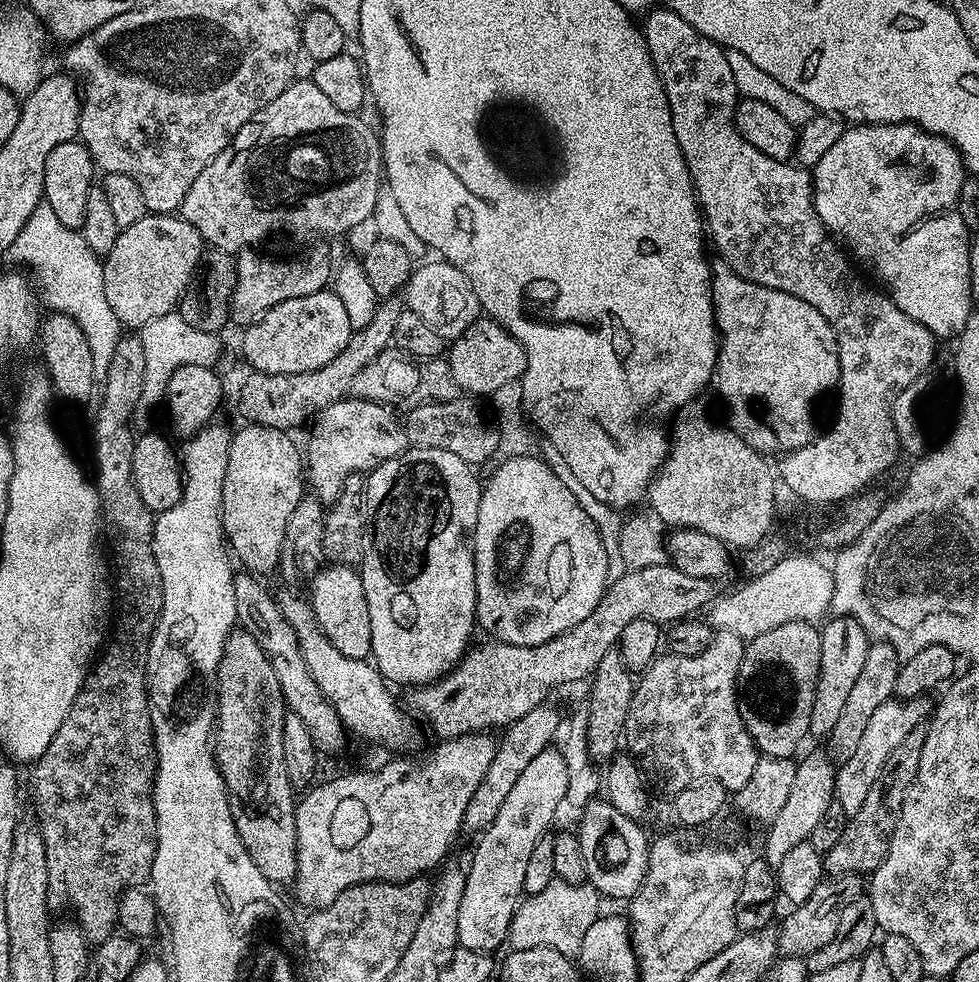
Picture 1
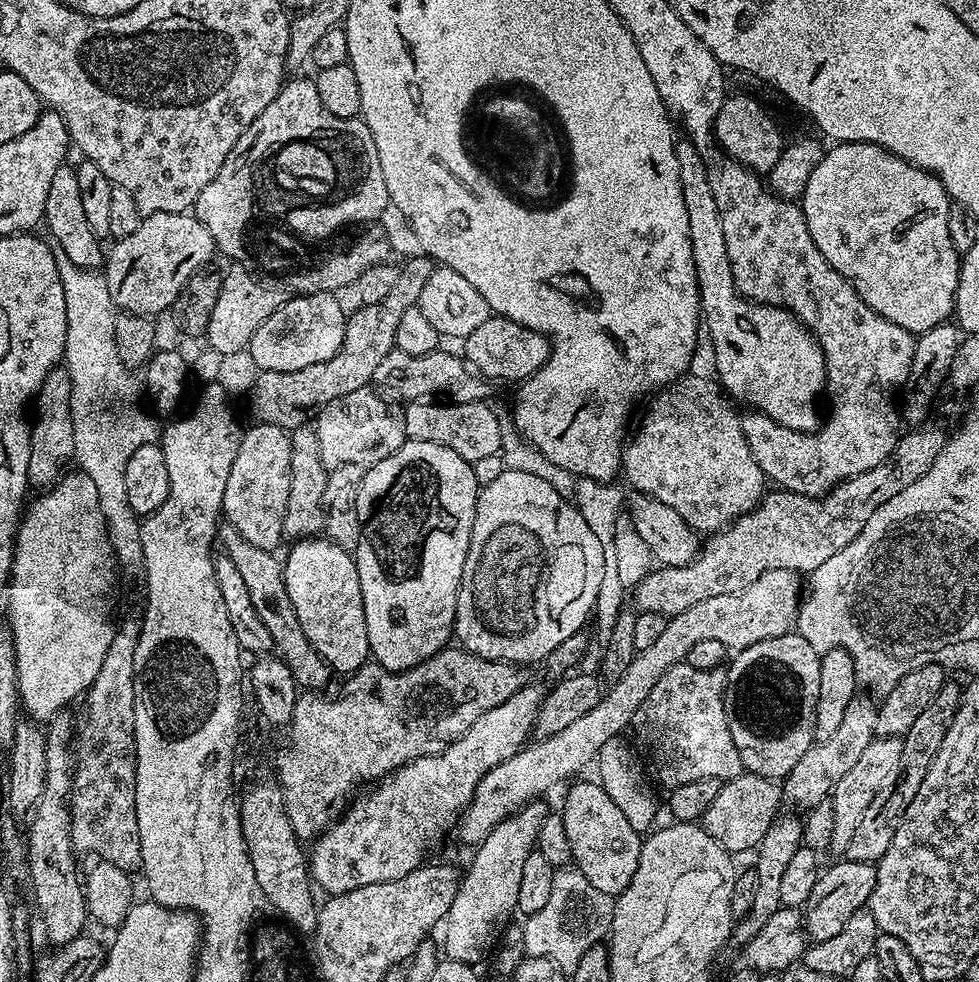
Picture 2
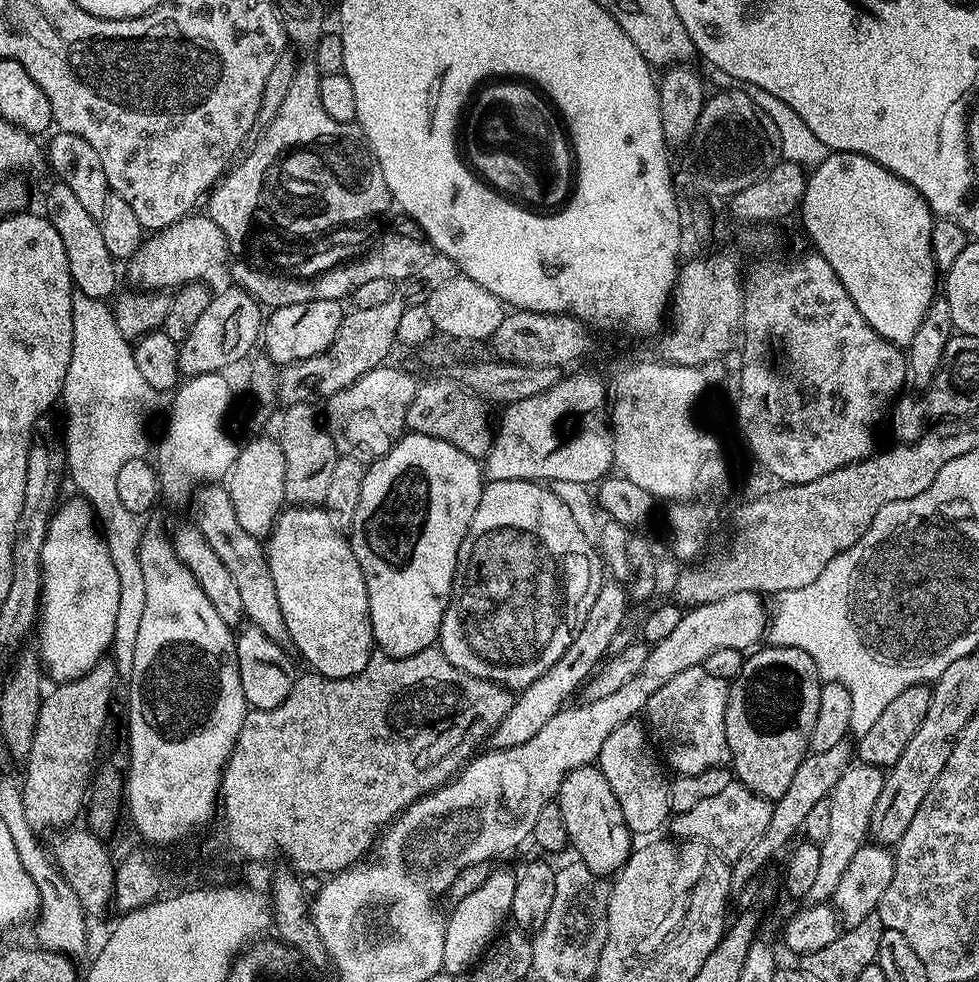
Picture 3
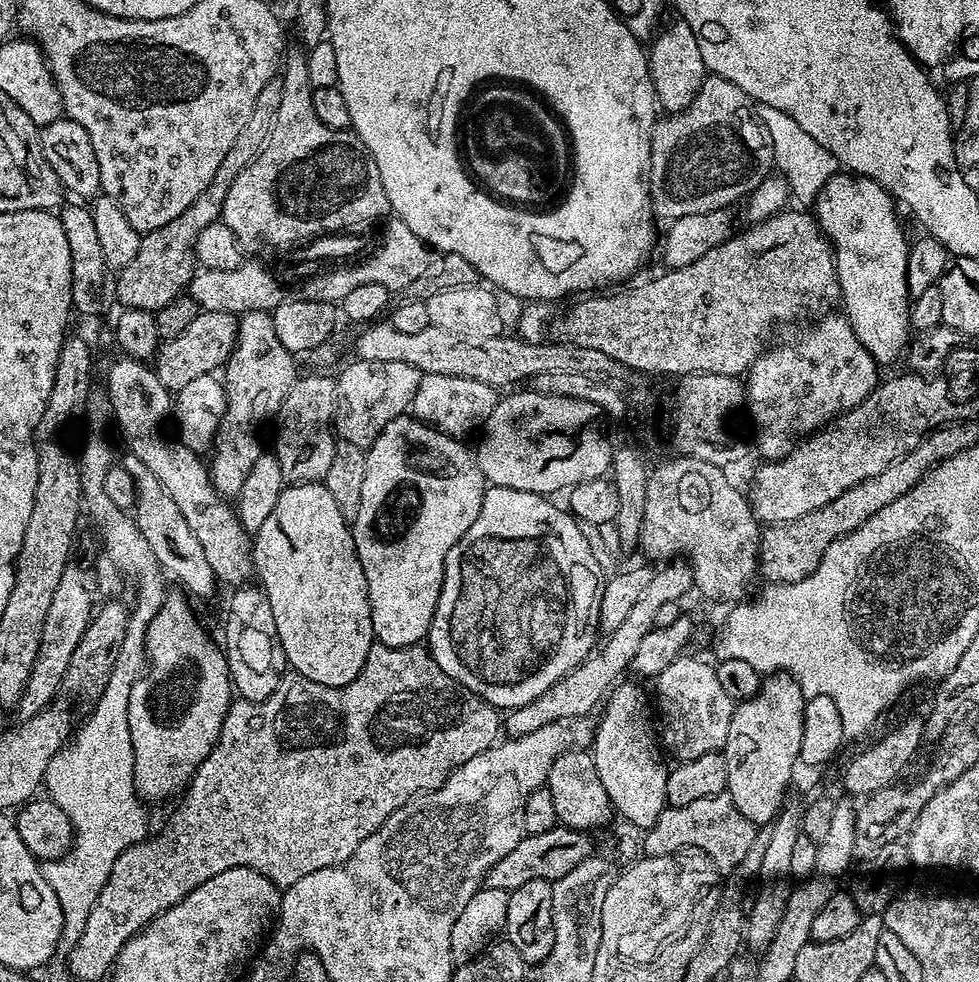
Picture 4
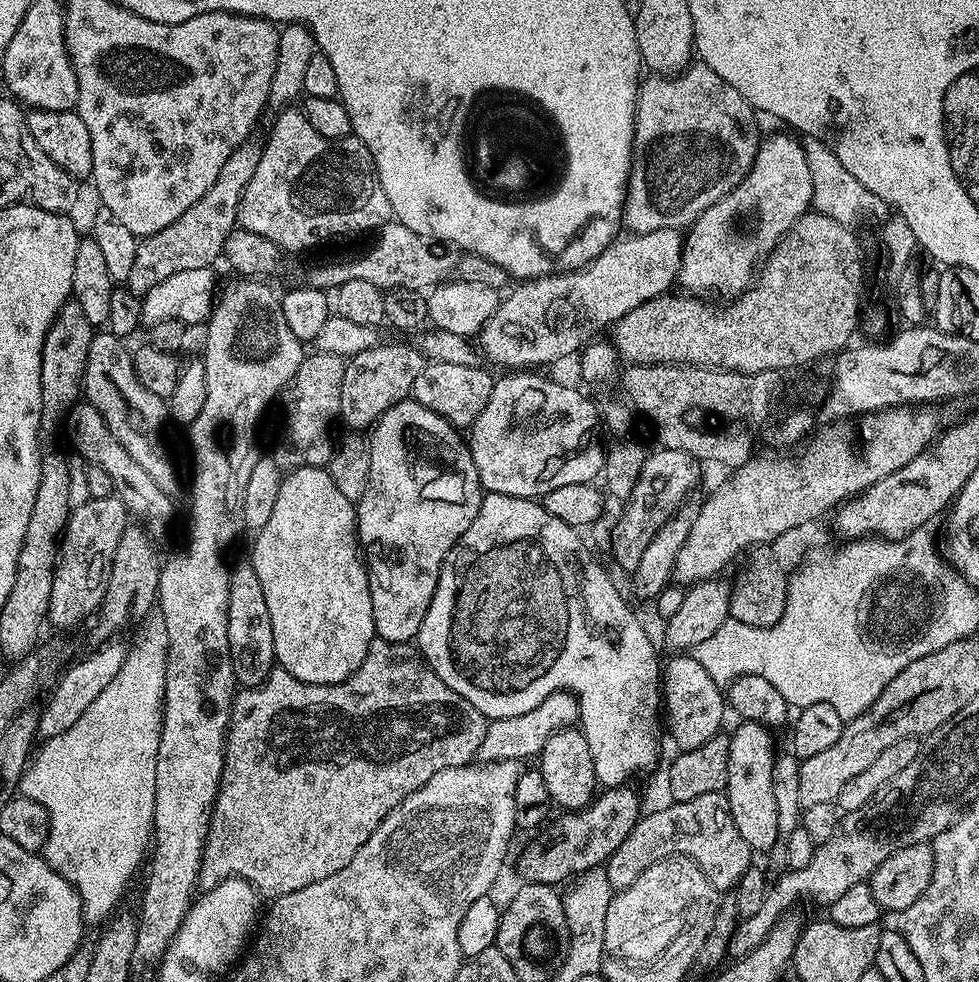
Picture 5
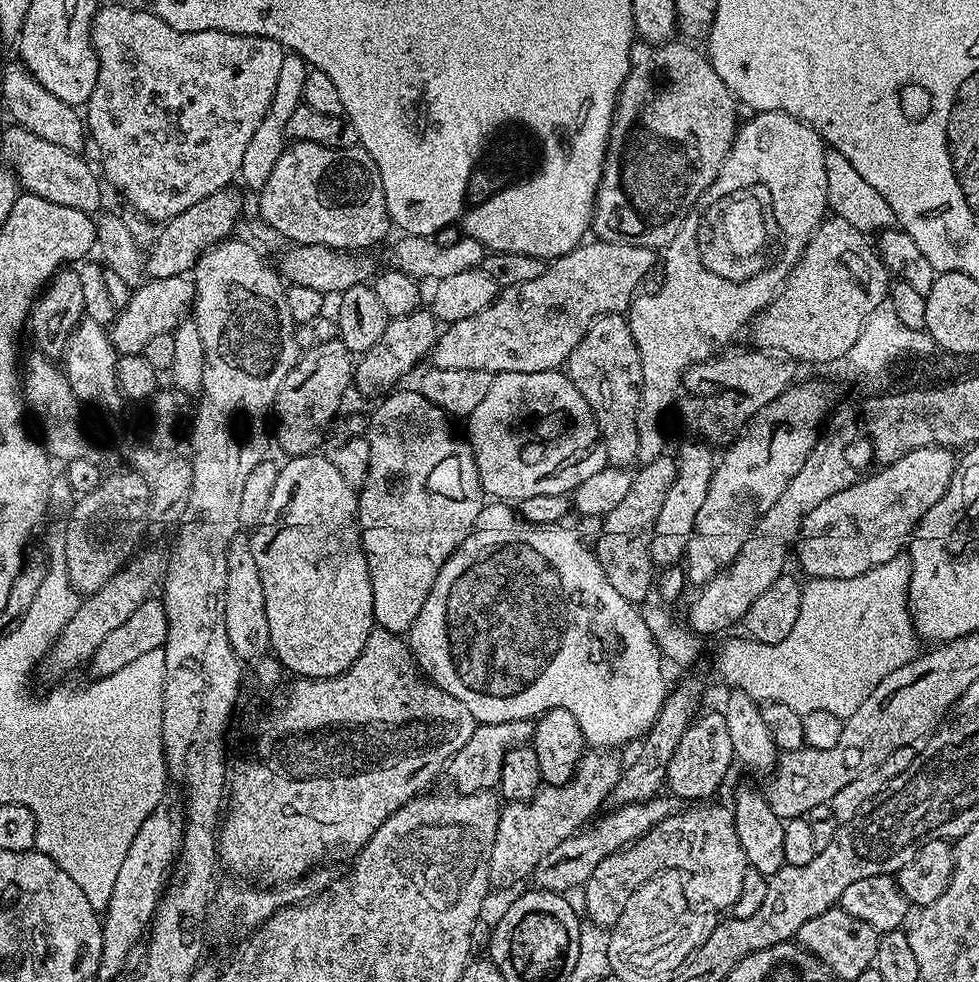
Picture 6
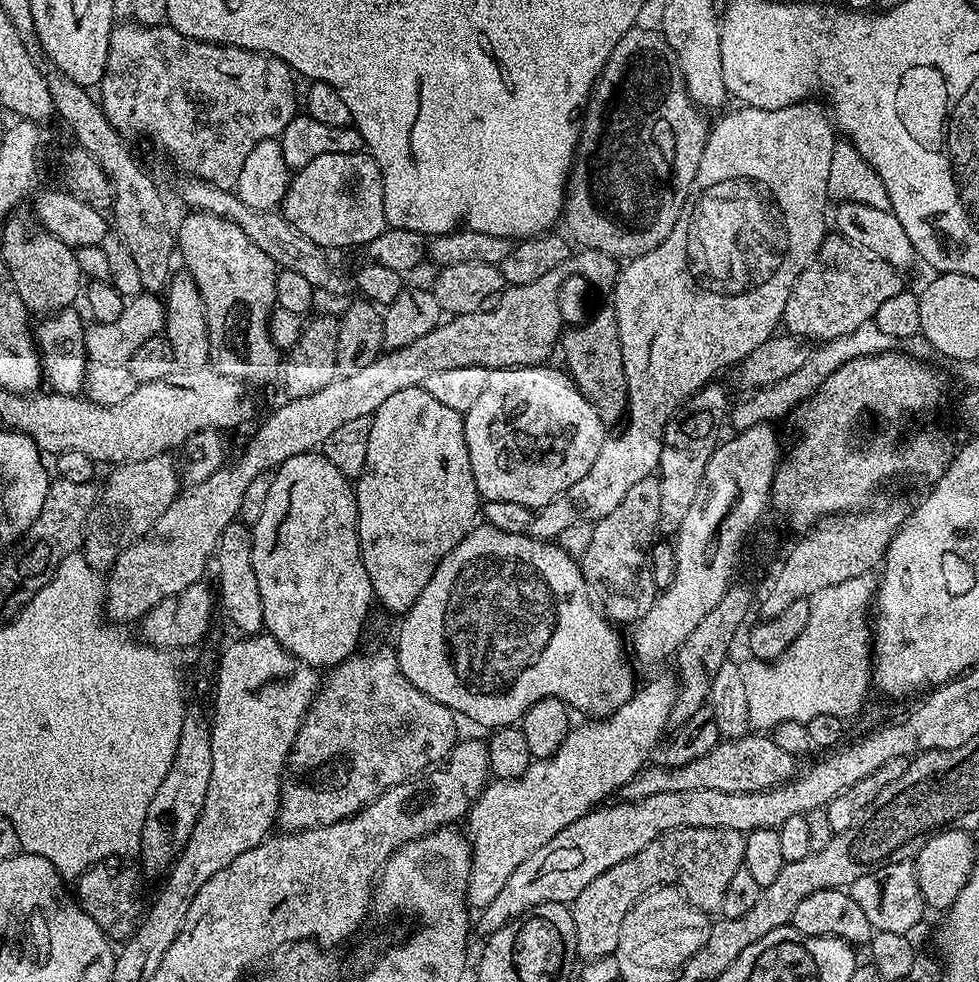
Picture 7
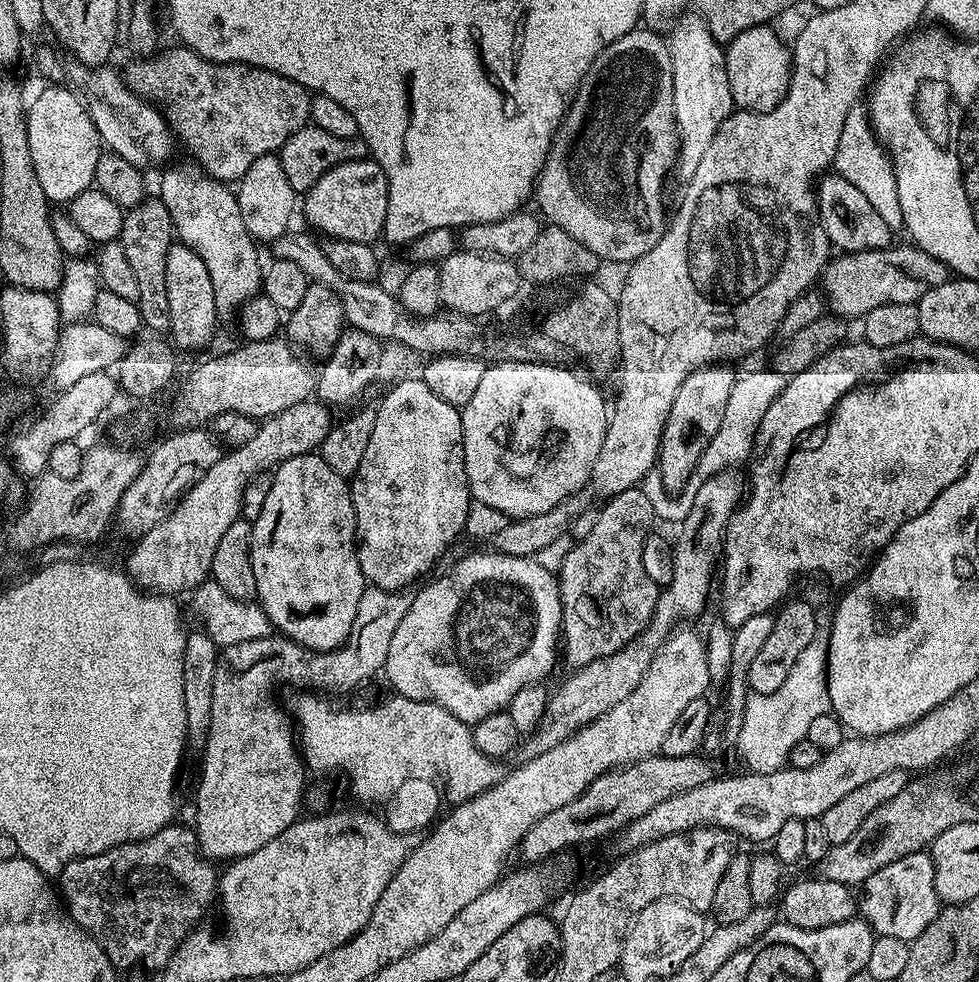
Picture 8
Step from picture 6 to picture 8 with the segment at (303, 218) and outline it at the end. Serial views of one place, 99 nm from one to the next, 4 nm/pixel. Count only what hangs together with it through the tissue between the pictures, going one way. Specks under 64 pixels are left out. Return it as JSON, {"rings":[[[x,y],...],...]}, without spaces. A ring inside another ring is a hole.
{"rings":[[[365,158],[342,162],[318,182],[303,197],[304,216],[328,238],[342,238],[350,242],[372,244],[381,239],[386,222],[386,202],[388,201],[388,179],[375,160]]]}

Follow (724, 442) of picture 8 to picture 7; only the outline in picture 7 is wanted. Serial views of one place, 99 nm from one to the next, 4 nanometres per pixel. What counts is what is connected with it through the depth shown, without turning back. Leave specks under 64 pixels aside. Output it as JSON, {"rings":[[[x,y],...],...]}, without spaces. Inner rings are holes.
{"rings":[[[875,319],[862,322],[862,326],[858,326],[858,330],[854,330],[842,338],[825,340],[809,351],[806,363],[799,370],[794,370],[794,374],[782,378],[782,382],[774,382],[770,386],[757,388],[751,394],[745,395],[748,397],[737,408],[735,405],[731,409],[730,424],[732,422],[736,432],[741,432],[755,424],[776,422],[779,416],[787,417],[804,400],[810,399],[818,388],[826,382],[826,378],[834,374],[839,367],[846,366],[852,360],[889,351],[893,344],[894,341],[890,338],[890,334],[884,334],[876,325]]]}

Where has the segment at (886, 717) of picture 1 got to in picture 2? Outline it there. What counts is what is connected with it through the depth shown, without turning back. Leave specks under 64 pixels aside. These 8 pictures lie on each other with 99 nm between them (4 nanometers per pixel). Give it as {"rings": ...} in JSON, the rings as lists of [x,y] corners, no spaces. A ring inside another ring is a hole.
{"rings":[[[900,738],[872,740],[870,746],[866,746],[862,758],[858,758],[858,763],[842,777],[842,782],[838,782],[838,786],[832,791],[830,799],[834,806],[834,838],[831,847],[833,853],[847,853],[850,838],[854,838],[854,830],[858,830],[858,822],[862,822],[862,814],[870,810],[870,802],[874,802],[878,790],[889,784],[900,769],[903,745],[903,739]]]}

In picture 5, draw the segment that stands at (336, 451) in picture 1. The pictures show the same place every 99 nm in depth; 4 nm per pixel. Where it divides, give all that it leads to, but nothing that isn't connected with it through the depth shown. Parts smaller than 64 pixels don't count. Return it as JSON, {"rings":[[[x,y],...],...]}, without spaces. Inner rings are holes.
{"rings":[[[381,342],[376,347],[351,357],[344,366],[339,419],[345,420],[352,430],[371,429],[376,419],[390,410],[390,406],[411,397],[414,378],[418,378],[425,363],[426,357],[419,347],[387,342]]]}

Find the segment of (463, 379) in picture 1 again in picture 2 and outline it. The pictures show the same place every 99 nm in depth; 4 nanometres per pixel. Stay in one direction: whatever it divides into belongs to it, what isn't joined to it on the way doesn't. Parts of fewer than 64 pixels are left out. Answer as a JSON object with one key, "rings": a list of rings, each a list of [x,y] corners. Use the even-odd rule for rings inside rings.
{"rings":[[[490,314],[474,334],[463,337],[462,356],[485,380],[516,380],[523,382],[534,375],[542,365],[547,364],[552,353],[552,342],[540,332],[530,330],[510,318]]]}

